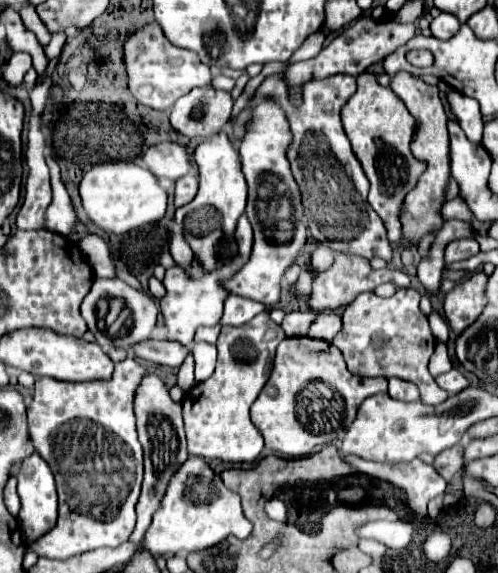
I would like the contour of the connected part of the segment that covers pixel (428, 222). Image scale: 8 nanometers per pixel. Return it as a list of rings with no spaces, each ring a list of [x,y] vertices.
[[[395,73],[391,77],[393,93],[403,99],[409,113],[417,119],[417,133],[413,135],[411,151],[417,159],[427,163],[425,173],[421,175],[417,187],[407,195],[405,199],[405,213],[401,217],[403,223],[403,241],[417,245],[419,239],[429,233],[437,231],[443,225],[443,217],[439,213],[441,205],[445,203],[445,185],[449,181],[449,135],[447,135],[447,113],[443,107],[443,101],[439,97],[439,89],[433,85],[427,85],[419,77],[411,73]]]

